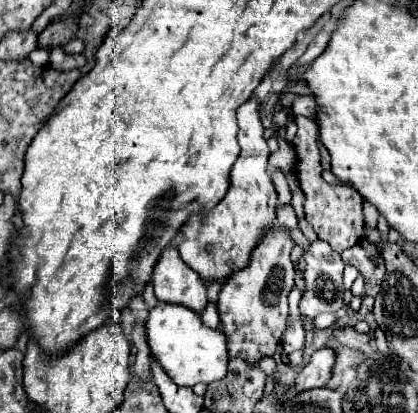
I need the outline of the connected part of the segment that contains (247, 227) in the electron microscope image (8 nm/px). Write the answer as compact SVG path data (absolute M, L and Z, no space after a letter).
M253 97L237 109L236 117L239 126L237 141L241 153L231 169L231 185L227 195L219 201L219 205L207 213L205 219L191 217L187 225L183 225L183 241L177 251L181 259L199 273L205 283L225 281L229 275L249 265L251 251L259 245L269 229L273 229L275 213L277 213L277 191L267 173L269 147L264 139L264 127L259 114L259 104Z

